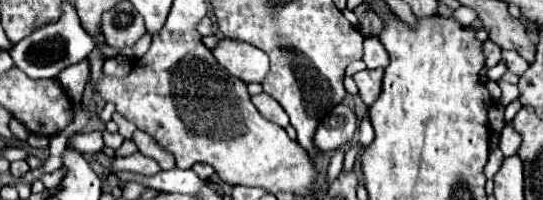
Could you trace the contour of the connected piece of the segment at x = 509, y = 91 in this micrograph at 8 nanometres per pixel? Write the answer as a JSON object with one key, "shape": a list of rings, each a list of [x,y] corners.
{"shape":[[[499,80],[498,84],[502,91],[500,103],[503,106],[507,106],[509,103],[519,98],[520,93],[517,85],[507,83],[502,80]]]}

